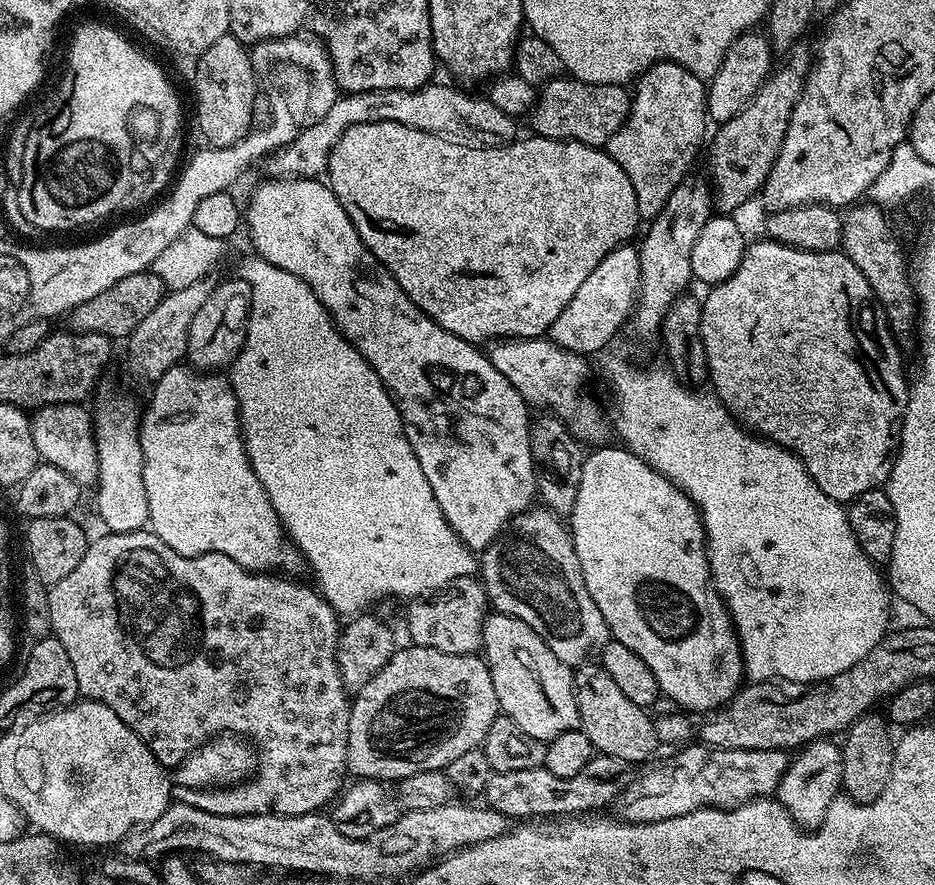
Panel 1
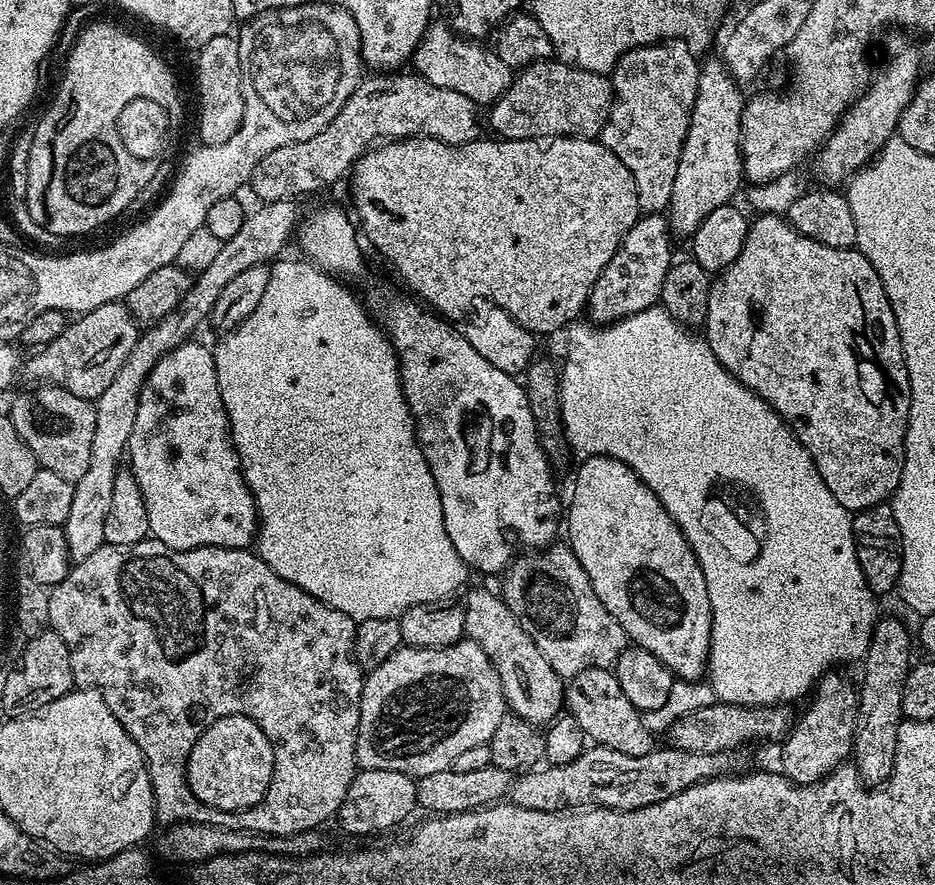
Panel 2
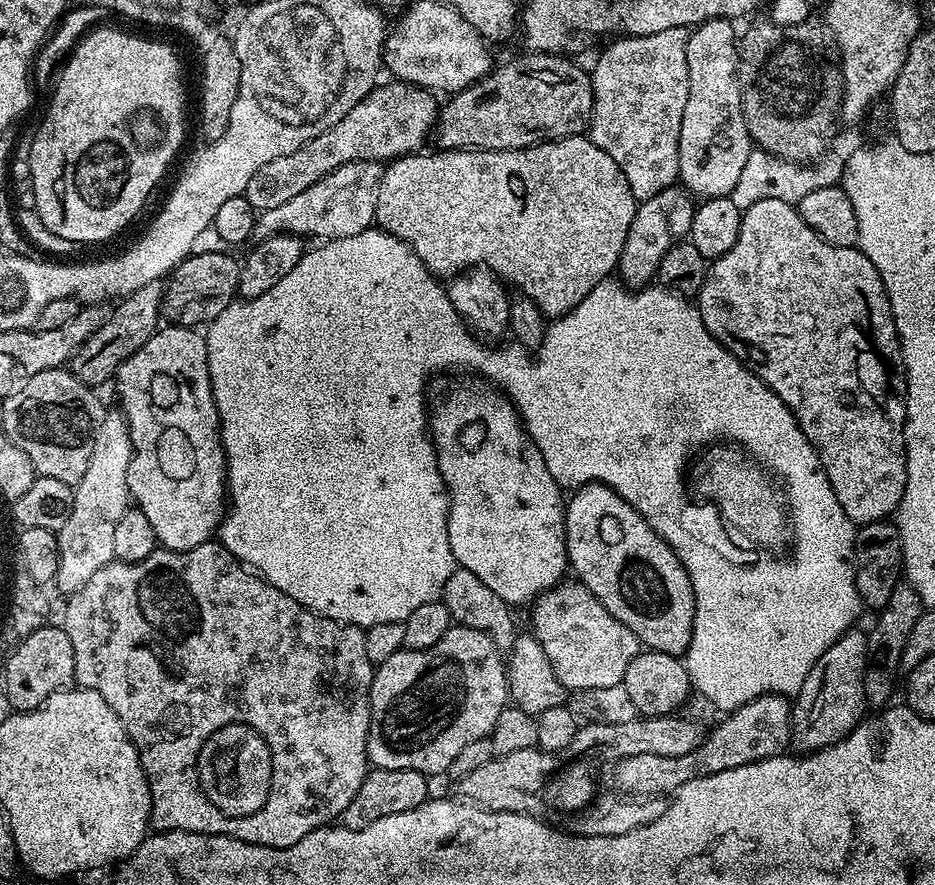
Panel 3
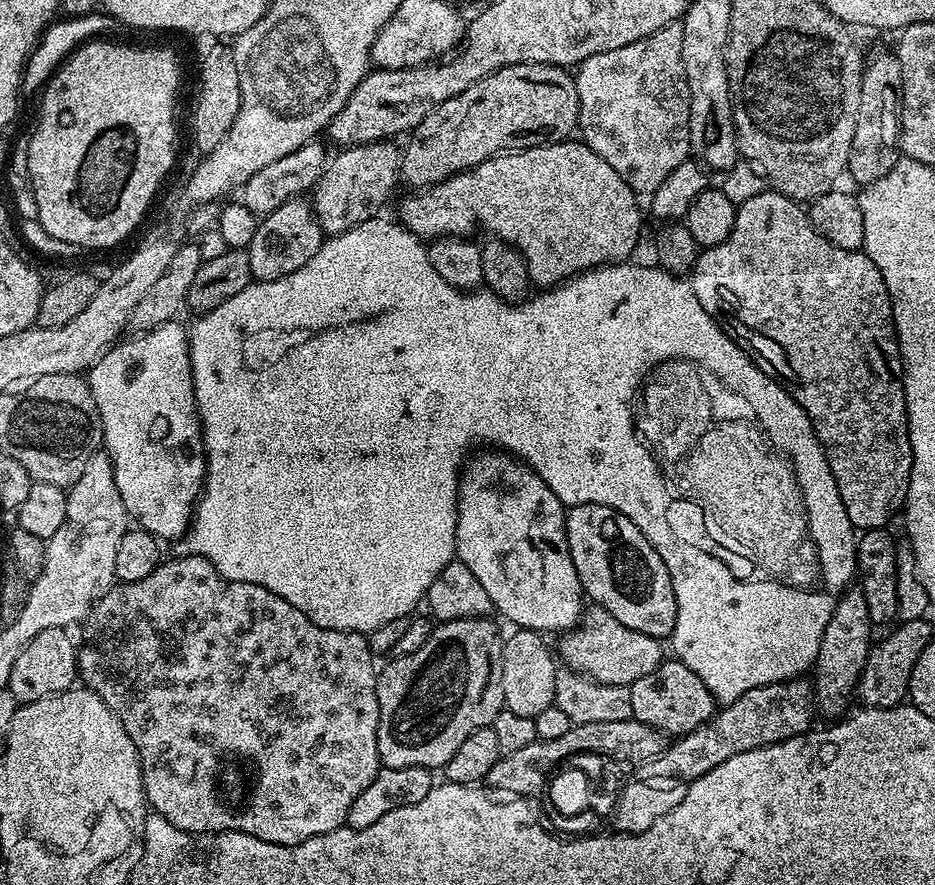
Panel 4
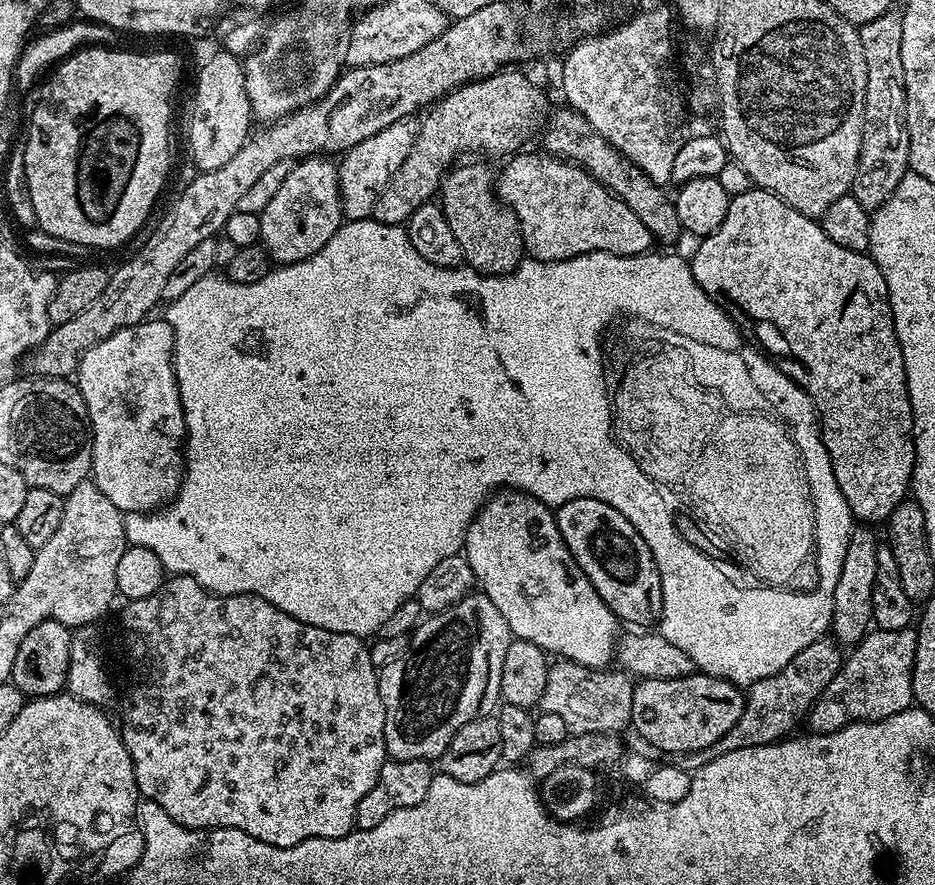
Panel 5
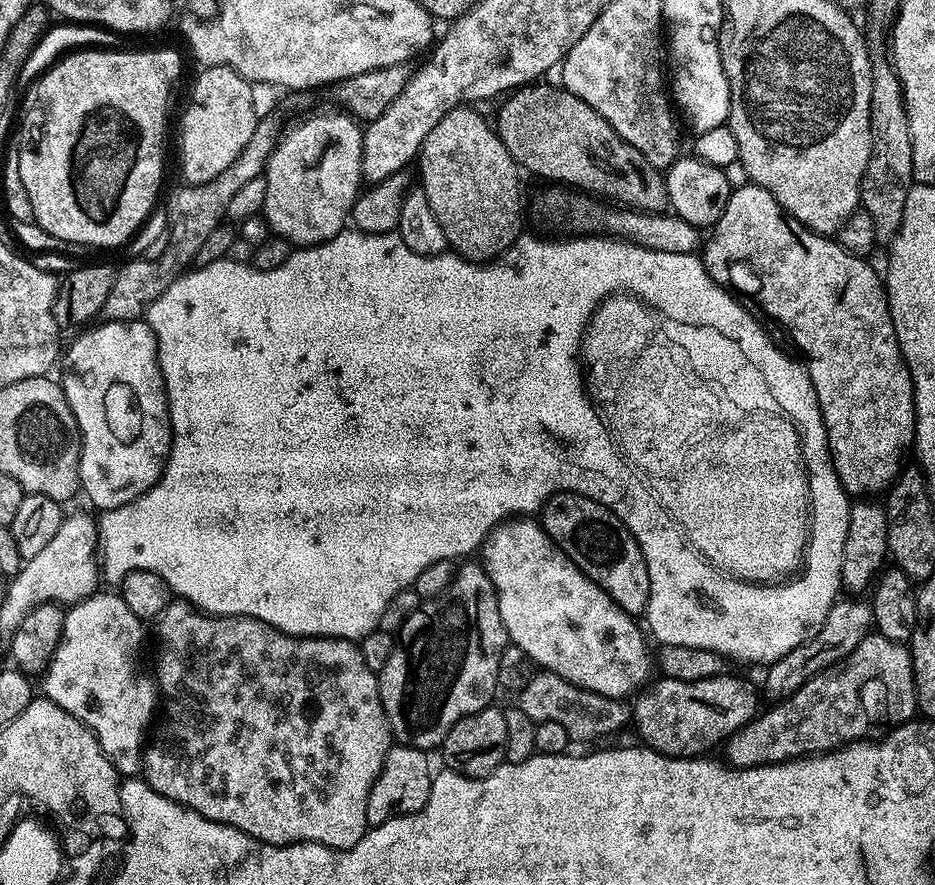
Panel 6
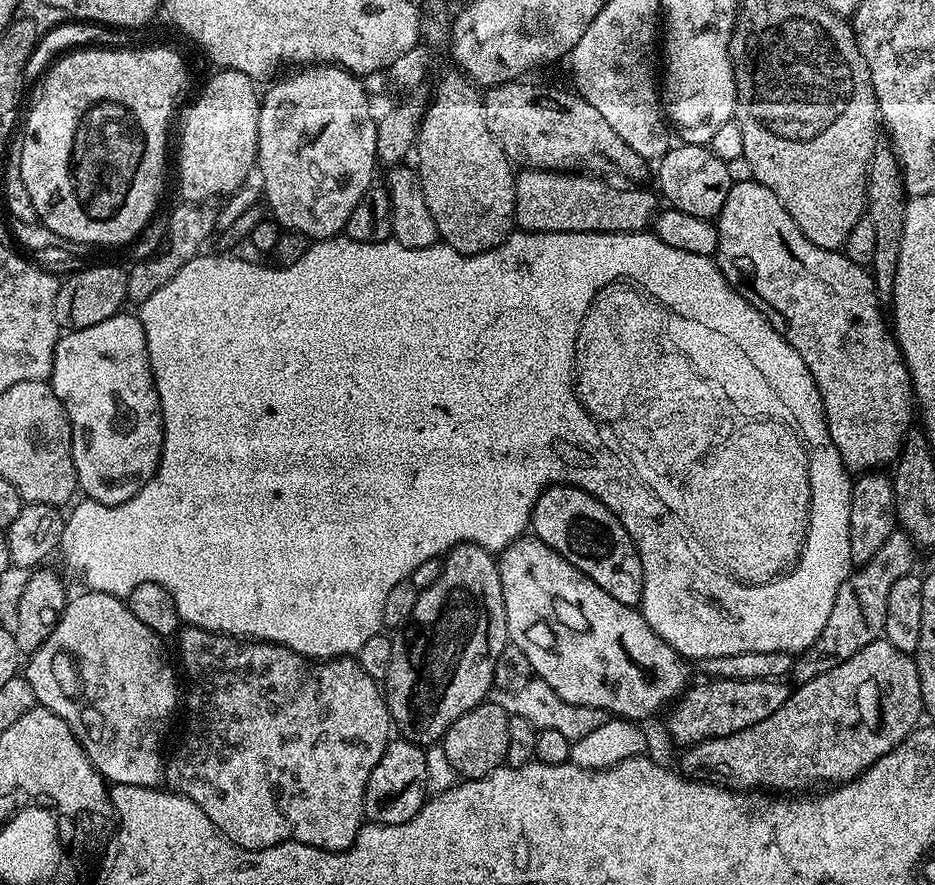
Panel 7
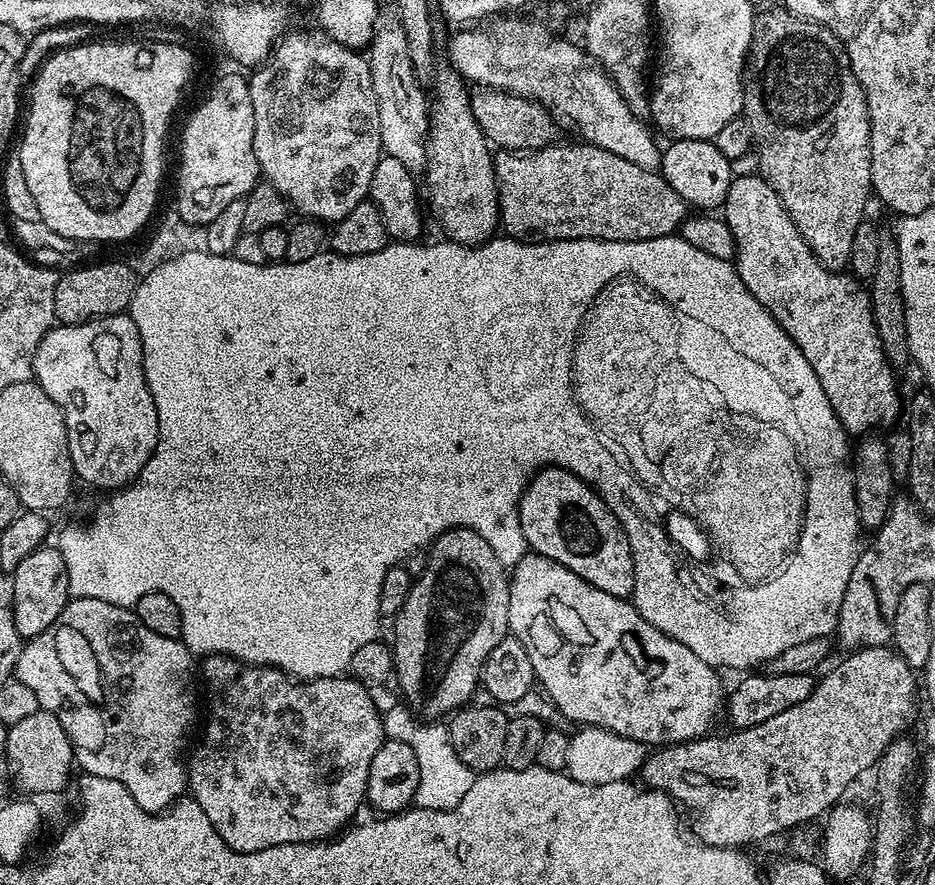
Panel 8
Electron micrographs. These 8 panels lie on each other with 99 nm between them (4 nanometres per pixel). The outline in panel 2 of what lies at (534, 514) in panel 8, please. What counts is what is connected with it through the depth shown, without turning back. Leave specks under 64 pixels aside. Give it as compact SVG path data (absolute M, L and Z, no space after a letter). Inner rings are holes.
M589 456L579 463L572 501L566 504L566 540L578 562L582 562L582 570L586 570L586 578L590 578L594 586L594 594L598 594L602 606L618 618L618 626L622 626L635 647L650 650L658 662L672 671L673 677L699 681L708 666L712 611L710 594L706 594L706 578L688 539L630 466L612 456Z

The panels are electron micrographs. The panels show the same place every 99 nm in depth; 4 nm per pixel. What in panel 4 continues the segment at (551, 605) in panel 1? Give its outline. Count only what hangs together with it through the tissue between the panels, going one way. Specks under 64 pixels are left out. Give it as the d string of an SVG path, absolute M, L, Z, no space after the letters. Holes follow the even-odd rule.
M595 606L589 607L580 617L580 623L563 633L559 640L559 659L569 669L610 686L630 686L638 682L638 678L650 674L650 670L659 666L666 656L657 637L630 630L630 626L622 626L622 622L618 622L618 618L611 616L606 609Z

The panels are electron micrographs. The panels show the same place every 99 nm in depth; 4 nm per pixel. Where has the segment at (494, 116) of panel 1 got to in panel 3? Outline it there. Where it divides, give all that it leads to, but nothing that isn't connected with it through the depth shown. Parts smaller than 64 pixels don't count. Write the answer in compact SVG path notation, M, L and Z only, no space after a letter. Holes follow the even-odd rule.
M403 82L381 83L362 102L346 114L330 130L318 134L309 144L304 144L294 154L286 154L286 158L274 158L274 162L266 162L254 178L246 186L243 196L257 213L274 210L274 206L282 206L282 202L290 202L302 190L314 186L326 174L338 170L338 166L346 166L346 162L355 160L375 160L391 162L401 156L416 154L421 151L424 139L433 135L438 115L438 100L426 88L418 88L414 84Z

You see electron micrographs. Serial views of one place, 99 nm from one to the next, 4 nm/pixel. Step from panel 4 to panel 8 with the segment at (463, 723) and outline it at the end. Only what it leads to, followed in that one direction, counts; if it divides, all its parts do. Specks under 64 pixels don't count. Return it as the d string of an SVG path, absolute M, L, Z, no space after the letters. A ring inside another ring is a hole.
M455 527L451 528L449 532L444 532L437 540L432 541L426 553L428 556L428 565L420 576L413 579L410 594L406 598L402 610L394 618L394 624L396 624L396 644L393 643L391 645L392 662L394 665L395 683L400 683L400 692L408 699L409 706L412 707L414 711L421 712L422 715L428 716L424 718L444 718L465 707L465 705L473 699L471 696L475 694L476 688L478 692L478 685L482 680L485 660L487 660L489 654L494 650L494 646L498 646L498 642L502 642L504 637L509 635L508 581L510 576L504 564L498 562L498 554L494 554L494 550L490 550L490 545L487 544L486 538L478 538L478 534L474 534L474 530L470 530L469 528Z

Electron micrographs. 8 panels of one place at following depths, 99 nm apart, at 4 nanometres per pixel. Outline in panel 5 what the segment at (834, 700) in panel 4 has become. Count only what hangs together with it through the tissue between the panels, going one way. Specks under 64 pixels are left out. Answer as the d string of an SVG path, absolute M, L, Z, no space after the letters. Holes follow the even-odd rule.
M853 527L850 542L846 546L846 558L842 558L842 570L838 574L838 586L830 589L832 597L831 635L841 646L855 646L867 636L872 623L872 599L874 598L874 574L878 574L878 550L881 545L871 527Z

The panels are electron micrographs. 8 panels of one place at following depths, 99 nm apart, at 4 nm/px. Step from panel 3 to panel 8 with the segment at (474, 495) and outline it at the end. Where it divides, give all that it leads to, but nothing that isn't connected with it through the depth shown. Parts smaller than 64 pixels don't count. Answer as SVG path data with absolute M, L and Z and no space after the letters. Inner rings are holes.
M529 551L510 572L508 627L511 635L526 646L539 687L561 717L609 728L617 732L612 733L617 737L625 736L628 739L625 741L645 746L683 744L713 731L716 707L722 704L721 673L702 662L690 646L682 646L682 642L646 622L635 604L623 596L606 594L590 586L590 582L578 578L574 570Z

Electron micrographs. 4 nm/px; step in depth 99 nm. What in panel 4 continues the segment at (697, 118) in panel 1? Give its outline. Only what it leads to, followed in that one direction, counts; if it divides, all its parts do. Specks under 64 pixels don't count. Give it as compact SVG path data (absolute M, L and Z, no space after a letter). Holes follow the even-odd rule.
M682 23L667 24L662 30L650 34L638 42L630 42L630 46L618 46L618 50L606 50L606 54L594 54L590 58L586 58L575 69L574 79L578 90L578 102L580 103L578 132L583 143L588 144L590 150L594 150L594 154L598 154L598 158L606 158L606 162L610 162L610 166L614 166L614 170L618 170L620 177L631 186L633 192L651 194L654 190L658 190L658 186L662 186L662 181L670 175L670 170L682 166L682 162L689 159L688 119L690 118L690 98L688 97L688 83L684 77L684 67L682 66Z

